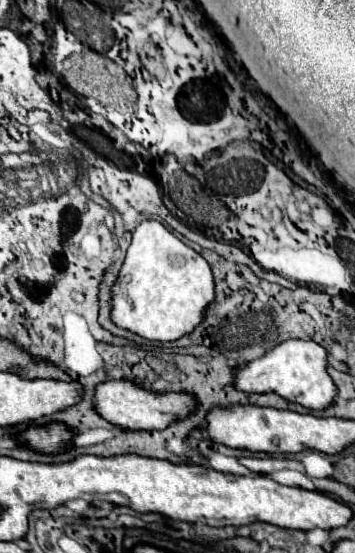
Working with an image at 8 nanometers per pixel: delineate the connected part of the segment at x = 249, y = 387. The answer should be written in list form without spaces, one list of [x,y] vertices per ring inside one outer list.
[[[285,340],[261,358],[247,362],[243,368],[237,368],[233,386],[249,394],[273,392],[287,402],[297,402],[309,410],[323,410],[337,396],[337,388],[325,368],[327,352],[323,346],[315,344],[313,340]]]

